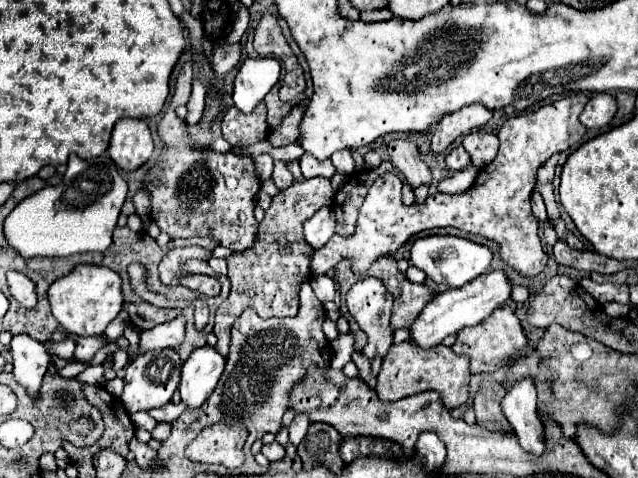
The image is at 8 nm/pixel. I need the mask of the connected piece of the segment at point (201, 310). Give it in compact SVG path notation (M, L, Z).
M197 300L195 302L195 328L203 330L205 324L207 324L207 318L209 318L207 304L203 304L203 300Z

